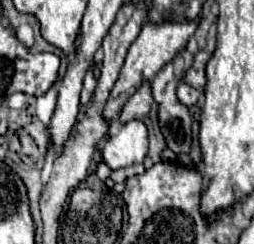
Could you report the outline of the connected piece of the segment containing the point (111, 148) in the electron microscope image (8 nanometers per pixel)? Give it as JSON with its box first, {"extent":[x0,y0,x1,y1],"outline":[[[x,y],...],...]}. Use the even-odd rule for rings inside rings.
{"extent":[104,120,148,170],"outline":[[[130,120],[104,144],[104,162],[110,170],[140,164],[148,154],[148,130],[144,122]]]}

